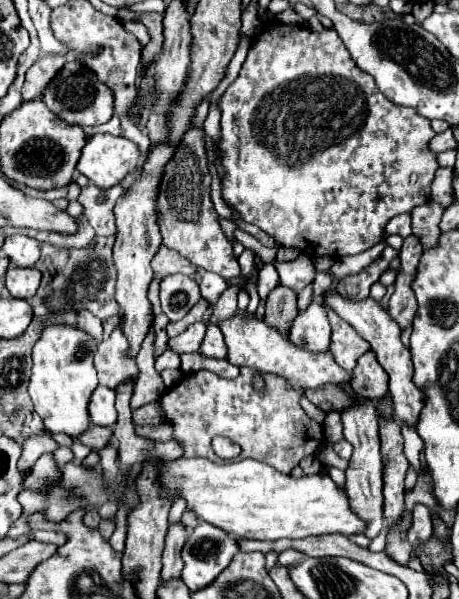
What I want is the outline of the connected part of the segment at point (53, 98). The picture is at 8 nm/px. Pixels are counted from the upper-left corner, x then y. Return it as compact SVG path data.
M72 59L54 75L54 79L46 85L40 99L62 121L70 125L80 125L80 127L92 127L92 125L102 125L112 117L114 93L94 75L94 71L90 71L88 67Z

